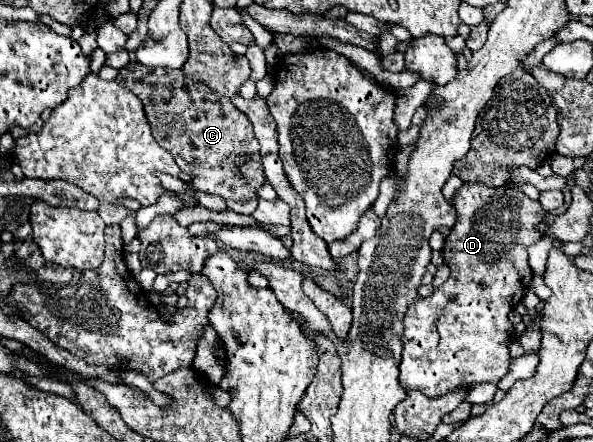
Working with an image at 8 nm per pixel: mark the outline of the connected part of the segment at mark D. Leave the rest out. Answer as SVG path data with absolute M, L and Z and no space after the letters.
M479 182L463 184L453 196L453 208L457 212L457 222L443 246L443 258L451 268L451 276L429 298L417 298L417 302L409 304L403 318L399 382L405 386L405 390L421 390L431 398L447 394L463 384L499 382L507 374L511 360L507 338L513 330L507 314L517 306L517 302L521 302L523 292L533 278L527 248L541 240L537 226L547 218L543 206L527 198L519 188L491 188Z

